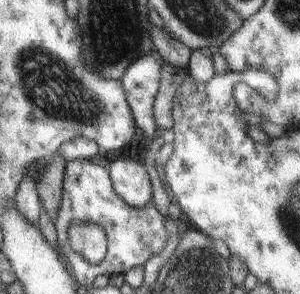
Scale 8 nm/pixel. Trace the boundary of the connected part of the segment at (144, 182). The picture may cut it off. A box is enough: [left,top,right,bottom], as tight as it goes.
[108,159,152,208]

